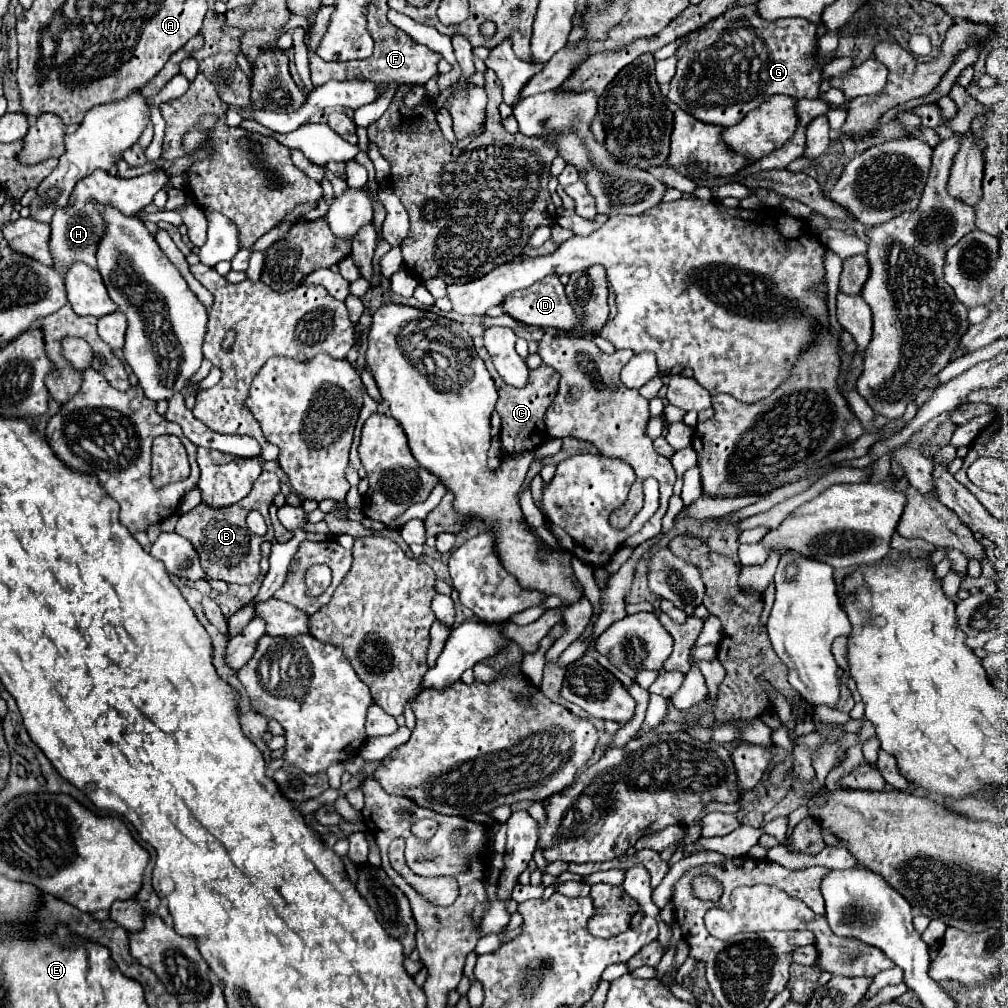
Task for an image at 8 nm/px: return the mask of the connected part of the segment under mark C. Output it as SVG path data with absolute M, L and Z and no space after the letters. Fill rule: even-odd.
M479 348L477 354L485 360L485 366L487 366L491 378L495 380L495 386L497 386L497 392L499 392L497 412L501 414L501 428L503 428L501 430L501 444L503 444L503 450L507 454L517 454L517 452L523 452L523 450L535 450L537 444L541 444L547 438L543 414L545 414L545 410L549 408L549 404L553 402L553 398L557 394L559 374L553 368L549 368L549 366L543 364L539 370L533 370L529 374L529 382L527 382L525 388L513 388L513 386L505 384L497 376L495 366L491 364L491 356L487 354L485 348Z

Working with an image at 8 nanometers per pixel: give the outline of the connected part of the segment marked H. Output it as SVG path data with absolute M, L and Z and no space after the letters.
M95 170L87 178L79 180L71 194L71 206L67 206L67 210L57 210L55 218L51 218L51 224L49 224L51 226L49 250L53 256L53 268L61 276L67 274L67 266L71 266L71 262L85 262L91 268L97 268L95 250L99 246L99 238L107 230L107 222L103 222L103 216L99 214L99 206L113 206L127 216L135 216L141 208L153 202L153 196L165 186L167 178L169 176L163 170L141 174L129 180L121 176L111 176L105 170Z

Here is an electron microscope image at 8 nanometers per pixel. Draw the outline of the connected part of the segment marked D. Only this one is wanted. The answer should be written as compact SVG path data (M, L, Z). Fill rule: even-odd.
M547 276L541 282L535 282L535 286L529 286L525 290L517 290L509 294L503 300L503 310L513 316L515 320L521 320L531 326L551 326L551 328L565 328L571 330L571 326L583 324L583 318L575 312L575 308L569 304L569 298L563 290L563 284L559 276Z

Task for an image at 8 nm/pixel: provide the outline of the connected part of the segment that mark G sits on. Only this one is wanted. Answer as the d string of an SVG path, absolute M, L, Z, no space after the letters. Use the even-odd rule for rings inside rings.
M757 4L751 6L735 6L717 18L709 20L703 28L691 30L683 38L677 48L677 74L671 80L671 90L667 94L681 110L699 118L701 122L715 126L733 126L737 124L749 110L755 110L761 102L765 102L773 94L787 94L791 98L819 98L821 96L821 76L823 70L819 60L815 60L817 50L817 25L803 18L777 18L775 22L767 22L759 16ZM727 14L747 14L745 18L729 20ZM733 34L743 34L743 46L735 40Z

